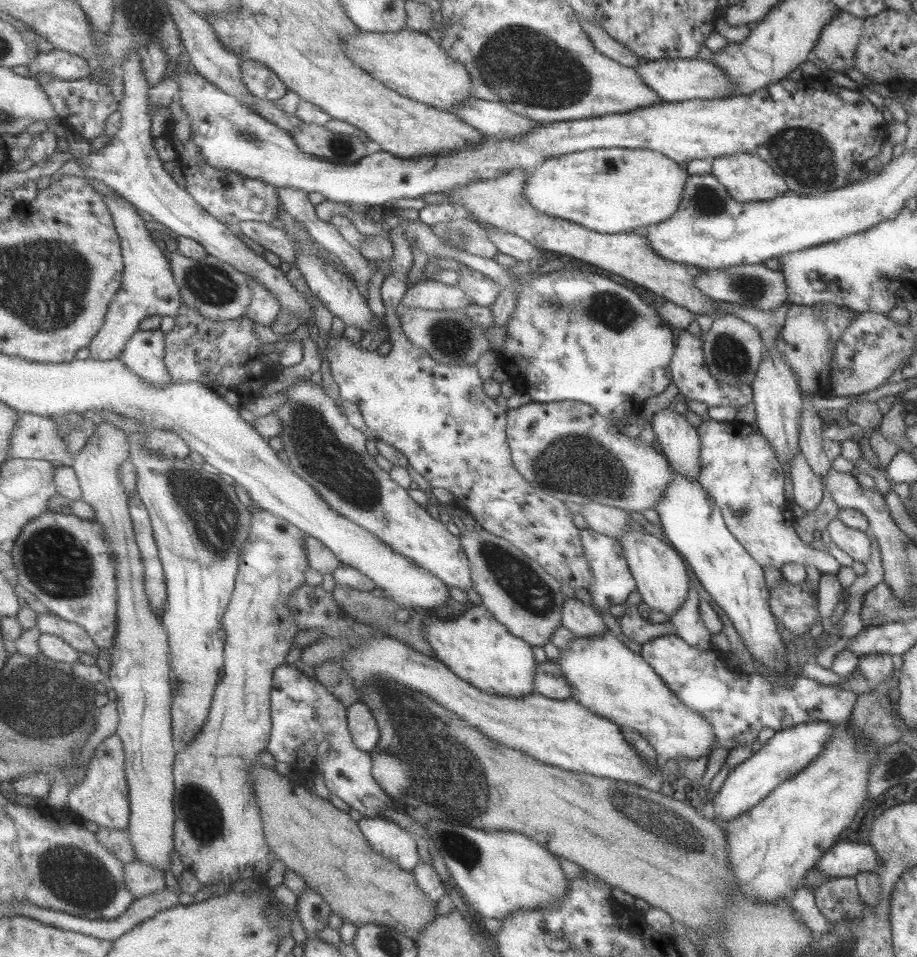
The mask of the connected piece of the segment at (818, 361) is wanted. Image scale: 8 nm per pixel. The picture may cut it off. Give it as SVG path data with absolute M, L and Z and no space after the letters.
M792 304L787 310L785 322L773 346L783 354L792 374L797 378L799 392L802 394L825 395L829 390L832 352L828 337L824 322L817 319L812 305Z

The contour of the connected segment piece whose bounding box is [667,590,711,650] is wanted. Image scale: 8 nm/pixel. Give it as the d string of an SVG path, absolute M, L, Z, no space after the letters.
M689 590L689 594L681 603L681 607L667 621L673 625L674 633L687 645L699 650L711 649L711 634L701 621L699 599L693 590Z

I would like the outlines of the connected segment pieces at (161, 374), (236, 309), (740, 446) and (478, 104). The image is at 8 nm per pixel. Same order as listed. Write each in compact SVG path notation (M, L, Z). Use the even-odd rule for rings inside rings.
M139 330L129 340L120 360L145 383L157 387L174 384L170 371L164 362L166 334L161 330Z
M175 250L168 253L168 256L184 302L202 316L215 322L237 321L248 313L248 307L252 304L253 288L246 274L236 266L213 255L195 260Z
M714 419L703 421L696 427L700 441L699 473L697 481L713 497L713 502L723 517L723 522L729 532L743 545L749 556L761 566L771 566L779 570L783 564L801 564L815 566L821 574L836 574L840 564L828 552L816 550L812 544L807 546L798 537L793 526L795 519L791 517L791 501L783 494L784 474L786 468L777 461L775 452L767 441L757 430L749 428L741 422L718 422Z
M476 97L452 109L459 118L464 119L487 137L515 137L541 125L541 122L509 110L501 102Z

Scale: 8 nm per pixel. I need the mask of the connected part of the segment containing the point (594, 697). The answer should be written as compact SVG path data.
M608 631L601 637L577 637L557 660L571 684L573 699L620 726L638 732L652 747L658 760L709 756L713 728L701 714L687 708L653 672L640 653L625 647Z

